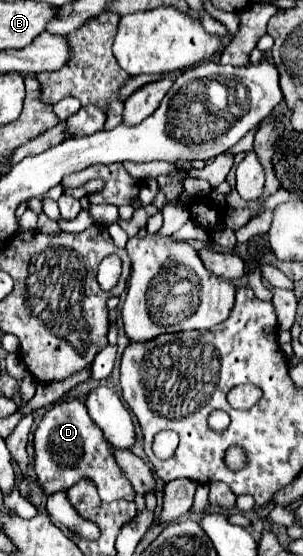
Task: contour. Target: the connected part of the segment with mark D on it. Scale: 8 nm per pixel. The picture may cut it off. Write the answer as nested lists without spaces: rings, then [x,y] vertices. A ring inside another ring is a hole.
[[[65,400],[55,404],[39,422],[39,430],[35,432],[35,476],[43,486],[45,494],[53,494],[59,490],[71,488],[71,484],[79,482],[81,478],[95,480],[99,488],[99,496],[103,500],[133,500],[135,490],[131,482],[121,474],[119,466],[115,464],[101,428],[91,420],[87,408],[81,400]]]

